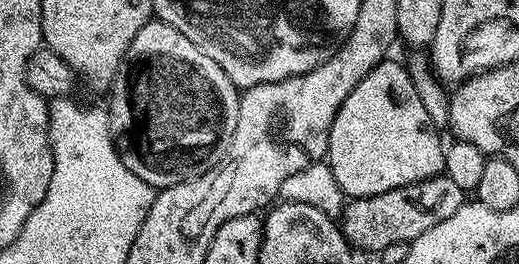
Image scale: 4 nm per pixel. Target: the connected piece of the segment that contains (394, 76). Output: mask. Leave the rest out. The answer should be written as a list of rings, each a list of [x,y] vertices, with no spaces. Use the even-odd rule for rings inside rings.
[[[384,59],[380,65],[373,67],[373,71],[369,71],[369,75],[365,75],[365,79],[361,79],[361,83],[357,83],[357,87],[353,87],[353,91],[349,91],[349,95],[345,99],[345,103],[341,103],[341,107],[337,111],[337,115],[331,124],[329,135],[329,143],[327,144],[327,155],[325,163],[333,171],[333,179],[337,179],[337,183],[341,187],[341,191],[348,198],[368,197],[369,195],[377,195],[384,193],[390,189],[396,189],[402,185],[412,185],[418,181],[424,181],[430,177],[440,176],[445,169],[445,141],[442,141],[440,130],[436,129],[431,121],[428,112],[425,111],[425,103],[421,101],[417,90],[413,87],[413,79],[408,73],[406,64],[391,61],[392,59]]]

